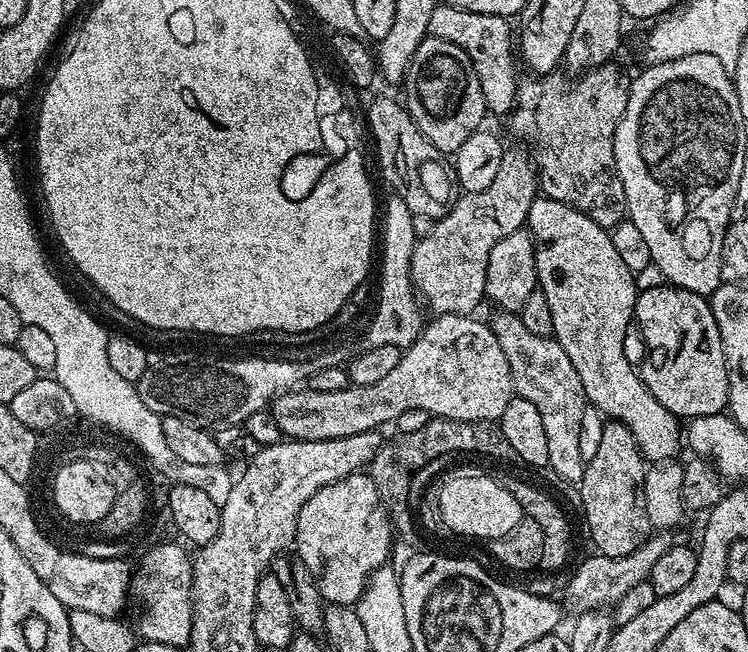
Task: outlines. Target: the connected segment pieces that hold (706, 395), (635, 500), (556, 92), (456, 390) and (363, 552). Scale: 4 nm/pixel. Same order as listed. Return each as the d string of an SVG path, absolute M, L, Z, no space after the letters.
M667 282L662 286L654 286L650 290L640 292L637 295L634 324L635 327L640 327L640 336L644 339L644 348L648 351L644 356L644 365L639 365L638 368L640 379L644 381L645 386L650 390L650 394L654 394L654 398L658 398L658 402L662 402L662 406L666 406L666 410L670 410L678 418L693 418L702 415L718 415L728 408L728 367L724 357L724 347L718 330L718 322L714 322L711 303L705 297L685 288L677 288L675 284Z
M605 419L598 451L594 458L586 461L584 473L578 481L584 520L599 555L622 558L622 554L638 550L638 546L648 539L650 525L644 501L645 471L646 461L632 431L621 420Z
M609 62L581 71L573 84L567 84L560 74L528 78L532 80L521 79L516 89L516 105L506 120L514 135L532 136L531 151L534 153L539 191L549 200L569 204L574 210L586 214L586 218L598 222L598 226L609 230L617 228L628 211L626 190L616 169L614 134L626 110L630 80L627 75L624 77L622 69L614 65Z
M446 314L445 316L436 316L432 320L429 319L424 327L421 328L419 338L409 348L403 349L398 366L394 366L394 371L381 378L379 382L374 382L374 386L353 384L342 390L314 390L313 388L308 388L307 390L285 392L274 404L274 415L281 433L289 440L333 440L334 438L346 438L350 434L362 434L363 432L374 432L383 429L383 424L391 425L406 410L424 410L428 412L429 417L441 416L442 418L454 418L455 420L465 420L466 422L499 421L500 415L506 410L506 406L509 405L515 393L513 378L510 374L509 363L506 362L506 356L502 351L502 346L498 346L498 338L493 334L491 327L485 321L483 324L482 321L475 320L476 318L472 314L463 316Z
M368 474L347 476L333 484L322 486L322 490L315 492L298 514L295 555L302 562L306 562L306 570L310 570L320 591L321 600L329 604L355 605L368 585L372 572L389 563L388 555L392 552L392 544L394 545L394 533L388 509L380 501L378 486L374 486L372 477Z

